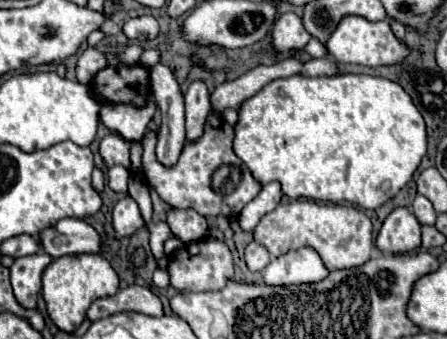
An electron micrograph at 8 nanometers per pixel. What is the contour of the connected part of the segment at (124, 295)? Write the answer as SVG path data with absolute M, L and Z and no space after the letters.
M132 284L114 296L94 300L92 306L88 308L88 320L96 322L100 318L106 318L106 316L112 316L118 312L126 312L126 310L148 314L148 316L162 316L164 314L162 302L158 300L156 294L152 294L146 286Z

